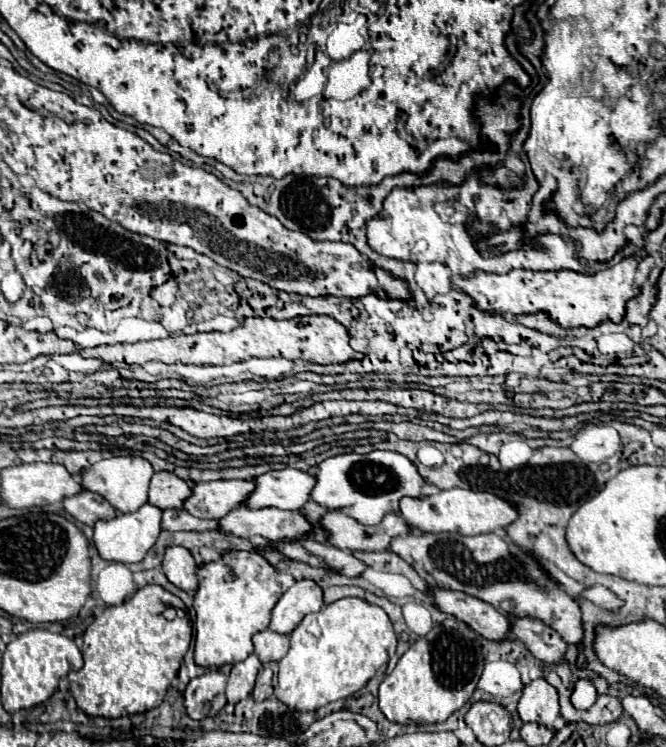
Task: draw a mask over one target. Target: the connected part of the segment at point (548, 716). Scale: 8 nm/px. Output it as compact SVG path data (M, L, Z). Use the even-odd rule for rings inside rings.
M534 679L522 691L518 701L518 713L522 721L532 721L552 729L556 717L560 715L558 691L546 679Z

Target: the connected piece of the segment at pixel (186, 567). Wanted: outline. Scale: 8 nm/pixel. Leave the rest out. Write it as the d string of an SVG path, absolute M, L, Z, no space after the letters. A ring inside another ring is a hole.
M180 545L168 547L164 553L162 569L164 569L166 577L170 579L170 583L184 589L186 593L194 593L198 589L198 577L196 577L198 565L196 565L192 553L188 553L188 549L184 549Z

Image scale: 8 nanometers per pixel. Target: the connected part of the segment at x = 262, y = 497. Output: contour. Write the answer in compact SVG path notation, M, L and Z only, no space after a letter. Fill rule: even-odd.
M286 467L282 471L270 471L256 477L256 489L246 499L252 509L276 507L298 511L310 501L310 493L316 485L316 477L300 469Z

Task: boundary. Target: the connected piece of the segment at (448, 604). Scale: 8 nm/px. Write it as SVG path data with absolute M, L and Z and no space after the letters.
M438 587L432 589L432 599L440 611L454 615L490 641L504 641L510 637L510 617L486 601L480 601L462 591L448 591Z

